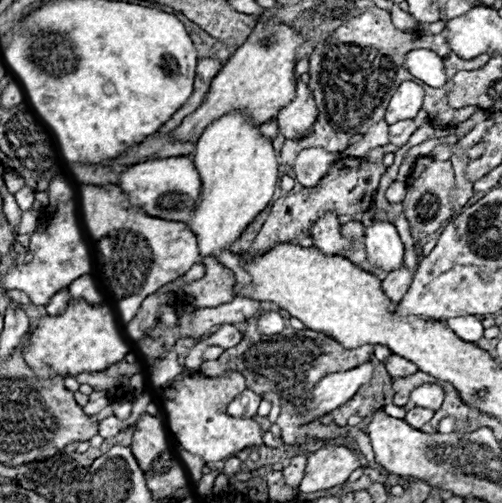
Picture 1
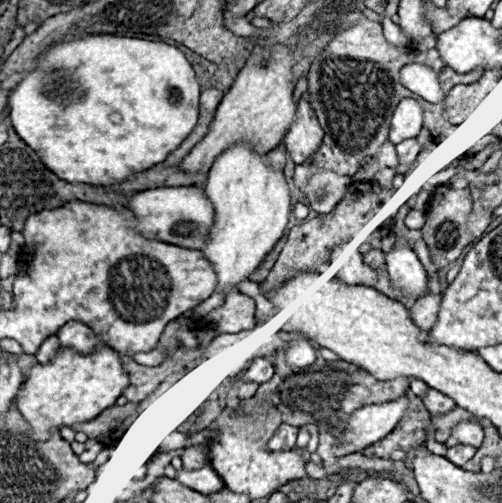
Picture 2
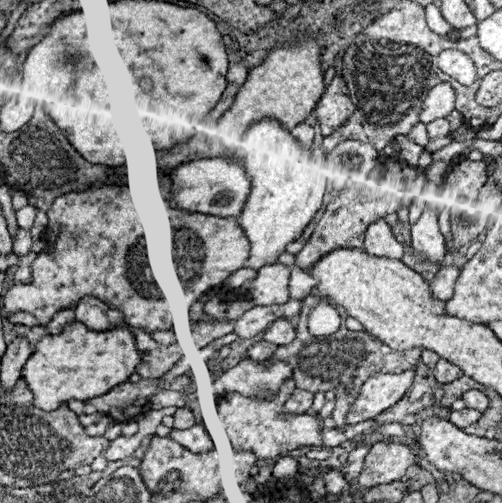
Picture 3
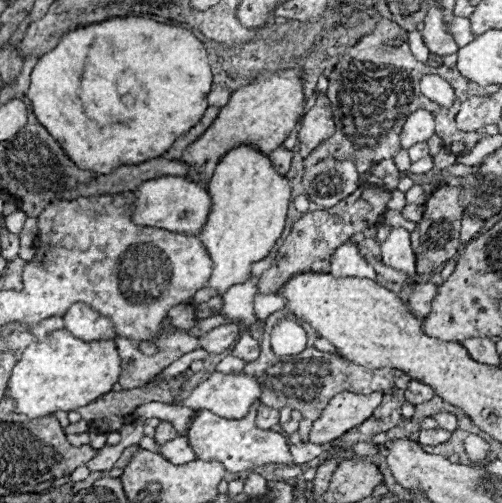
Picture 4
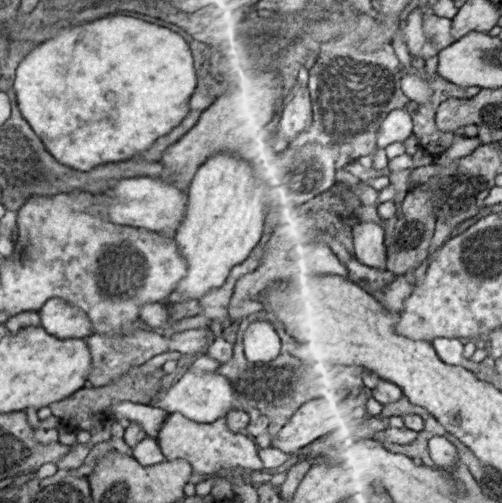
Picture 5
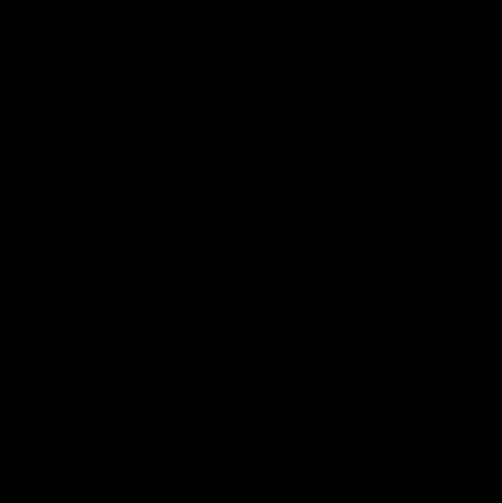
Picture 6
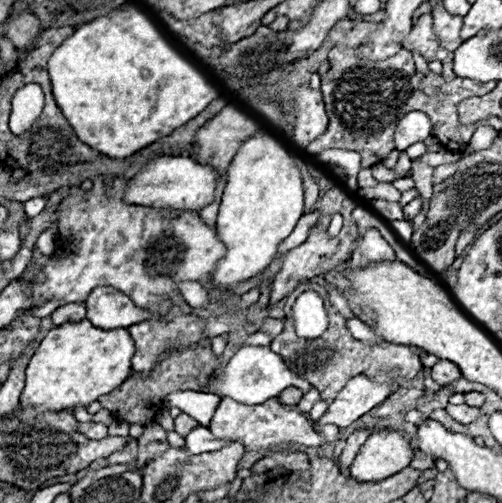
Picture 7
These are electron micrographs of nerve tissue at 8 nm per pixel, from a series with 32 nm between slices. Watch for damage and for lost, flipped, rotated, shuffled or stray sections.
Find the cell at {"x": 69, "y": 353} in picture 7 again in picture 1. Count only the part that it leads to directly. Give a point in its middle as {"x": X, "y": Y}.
{"x": 90, "y": 337}

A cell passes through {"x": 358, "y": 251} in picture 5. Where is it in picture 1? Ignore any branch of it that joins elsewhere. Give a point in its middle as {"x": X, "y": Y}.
{"x": 384, "y": 249}

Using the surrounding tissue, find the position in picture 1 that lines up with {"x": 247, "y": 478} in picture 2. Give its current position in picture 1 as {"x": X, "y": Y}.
{"x": 203, "y": 439}

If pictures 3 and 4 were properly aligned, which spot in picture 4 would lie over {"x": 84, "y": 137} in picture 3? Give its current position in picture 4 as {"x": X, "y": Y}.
{"x": 77, "y": 144}

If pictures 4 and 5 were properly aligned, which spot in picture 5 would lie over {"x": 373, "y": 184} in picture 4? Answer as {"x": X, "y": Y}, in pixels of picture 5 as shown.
{"x": 349, "y": 180}

